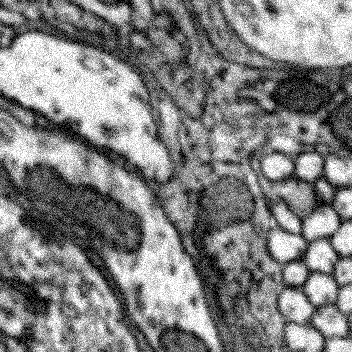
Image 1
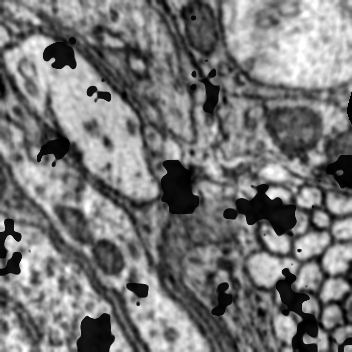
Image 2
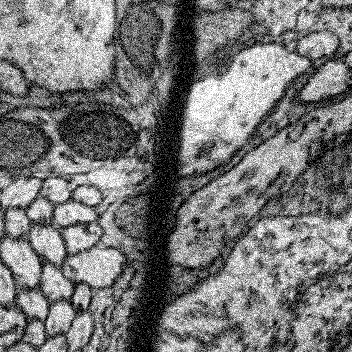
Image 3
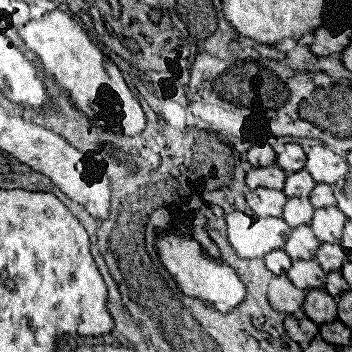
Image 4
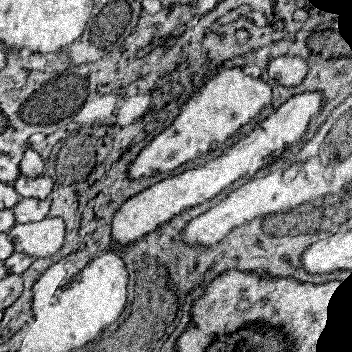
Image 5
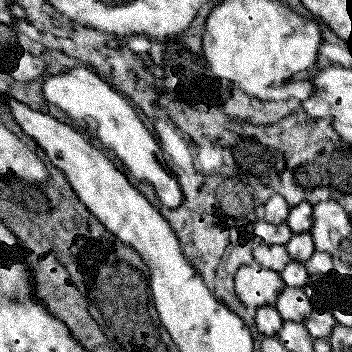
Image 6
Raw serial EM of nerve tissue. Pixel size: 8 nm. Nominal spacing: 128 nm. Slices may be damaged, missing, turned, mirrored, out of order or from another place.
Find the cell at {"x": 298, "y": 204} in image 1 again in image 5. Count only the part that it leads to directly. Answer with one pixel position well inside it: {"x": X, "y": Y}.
{"x": 39, "y": 187}

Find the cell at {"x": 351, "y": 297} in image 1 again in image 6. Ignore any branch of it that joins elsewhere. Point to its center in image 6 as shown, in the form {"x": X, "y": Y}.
{"x": 322, "y": 349}

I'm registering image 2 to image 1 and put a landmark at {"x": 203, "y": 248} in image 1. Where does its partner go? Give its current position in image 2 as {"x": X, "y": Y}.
{"x": 198, "y": 281}

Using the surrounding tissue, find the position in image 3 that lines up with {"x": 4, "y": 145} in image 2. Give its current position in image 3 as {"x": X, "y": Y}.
{"x": 329, "y": 127}

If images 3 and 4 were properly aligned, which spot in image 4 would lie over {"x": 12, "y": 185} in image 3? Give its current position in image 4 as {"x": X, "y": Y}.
{"x": 337, "y": 156}

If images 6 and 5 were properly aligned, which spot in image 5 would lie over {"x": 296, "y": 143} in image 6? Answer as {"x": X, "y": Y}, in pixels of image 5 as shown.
{"x": 19, "y": 99}

